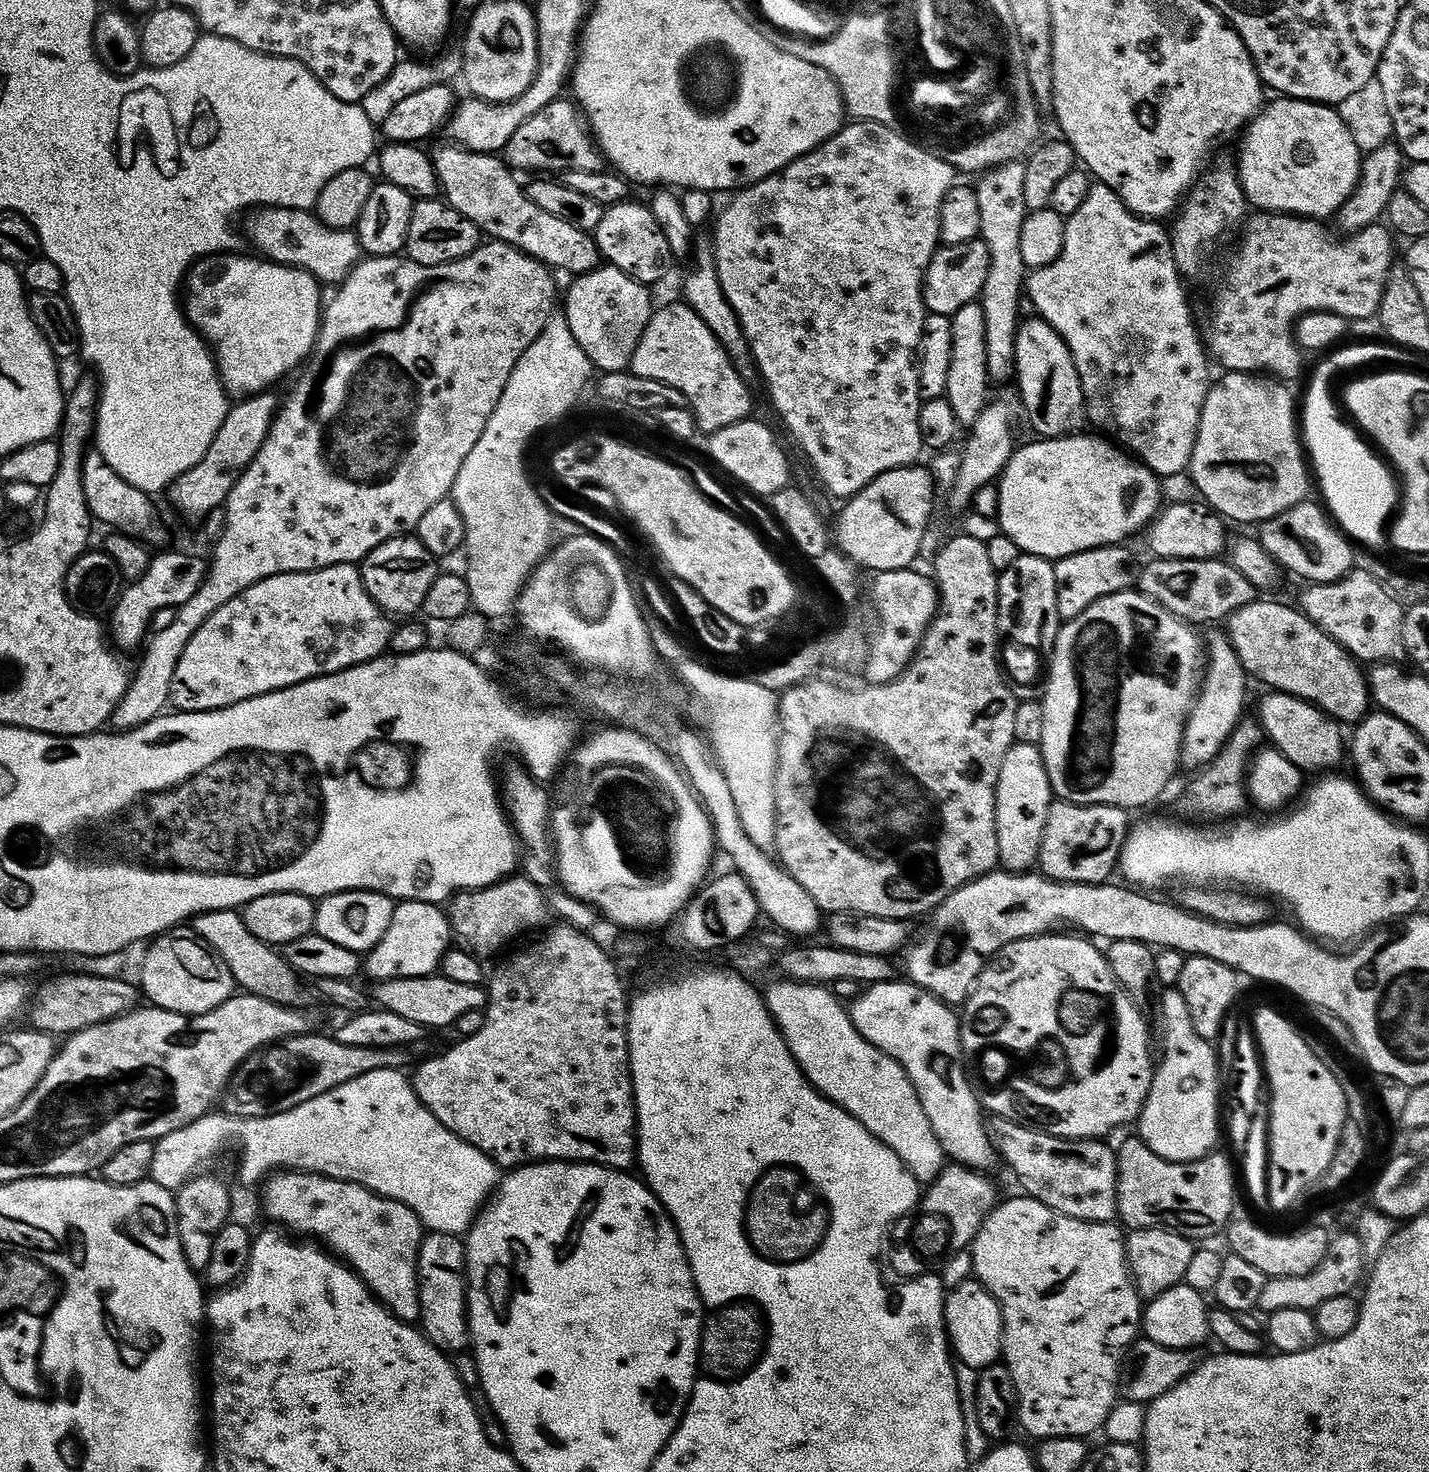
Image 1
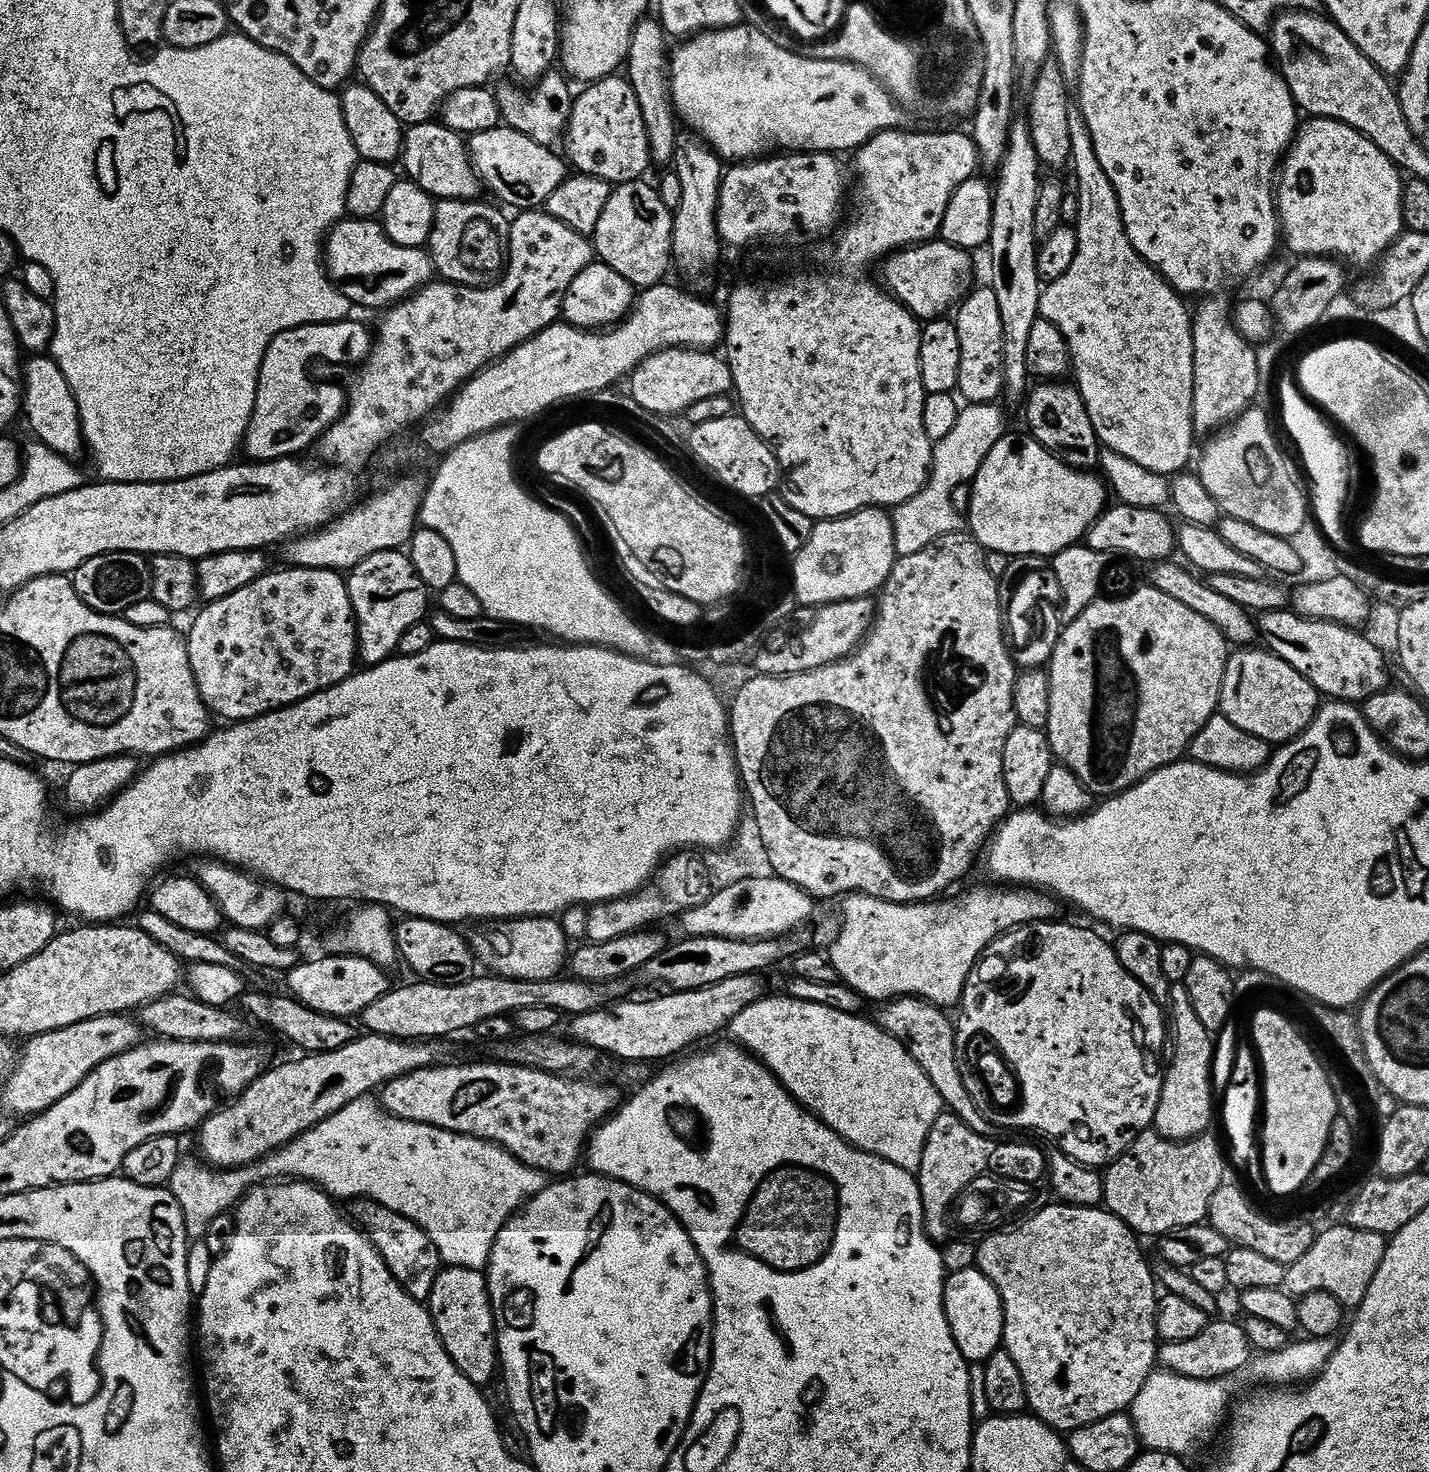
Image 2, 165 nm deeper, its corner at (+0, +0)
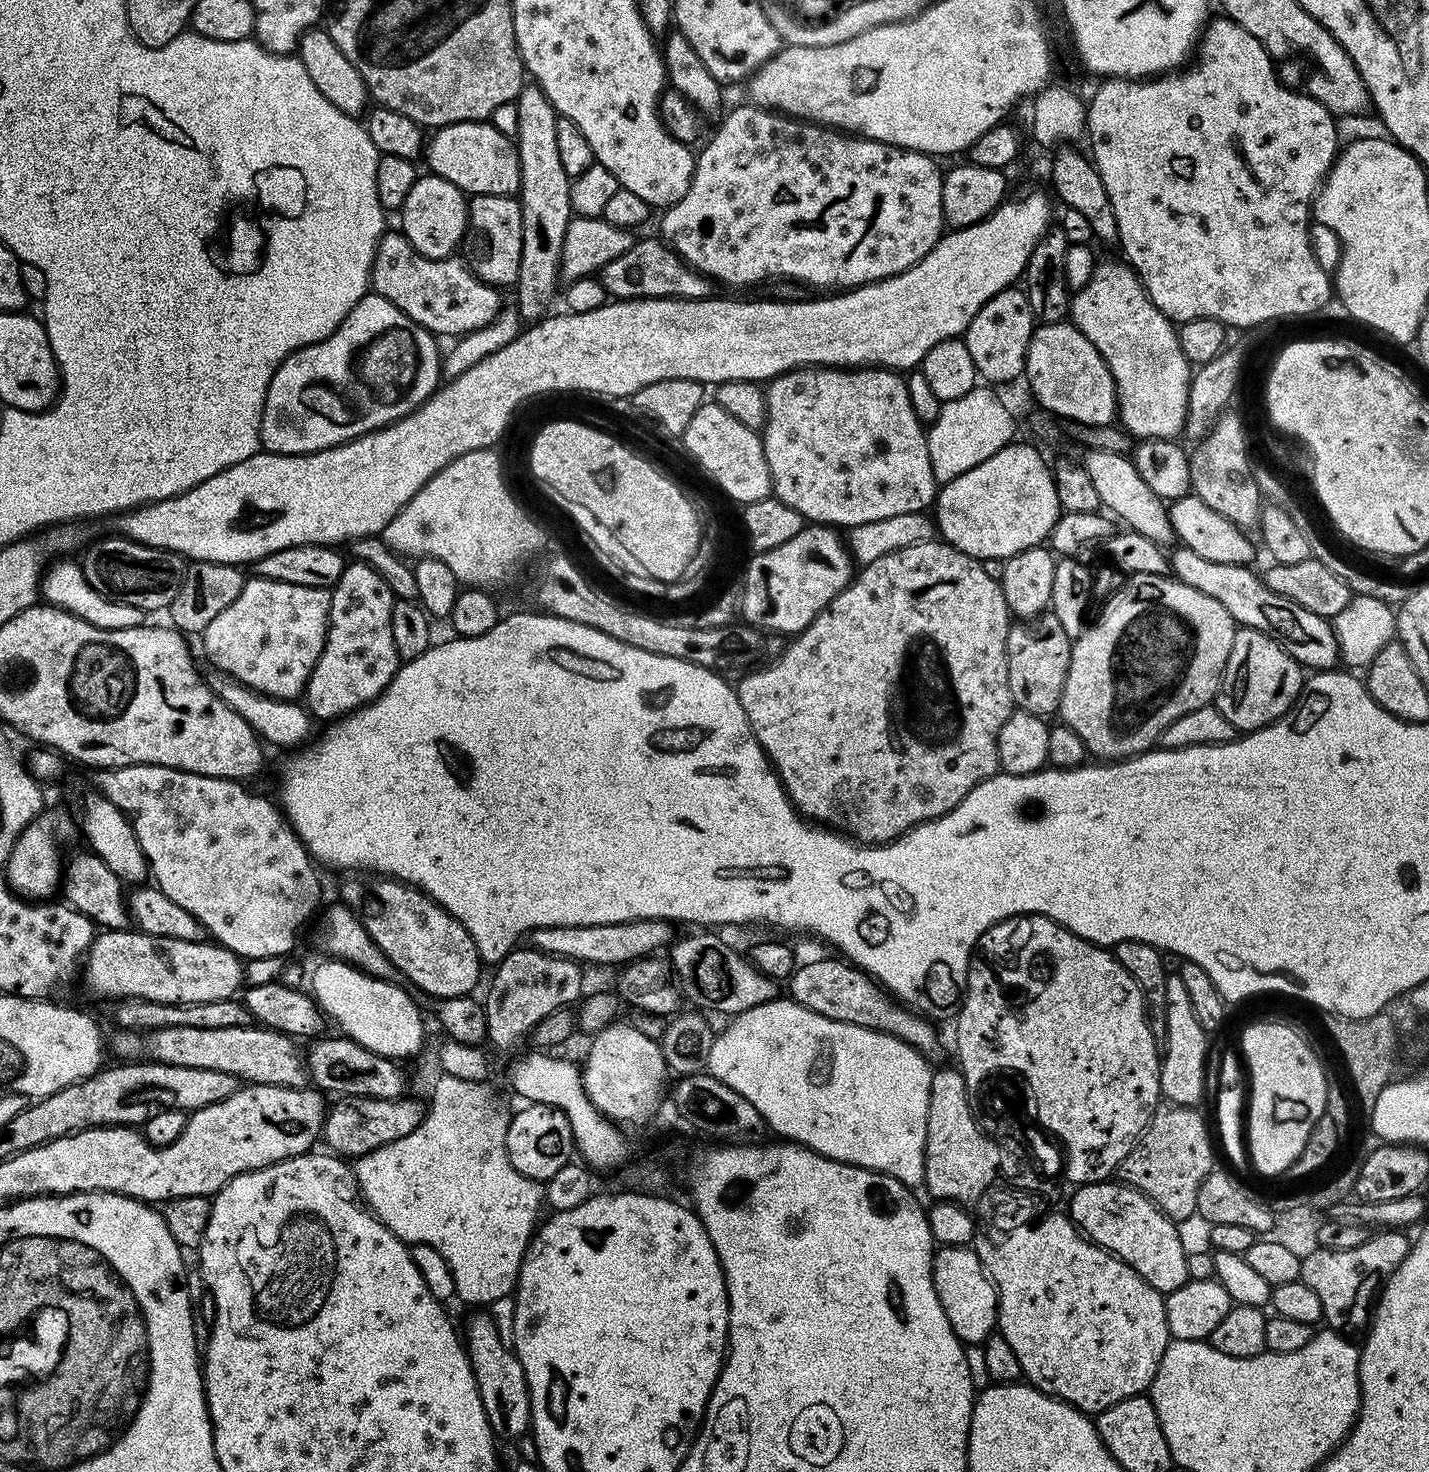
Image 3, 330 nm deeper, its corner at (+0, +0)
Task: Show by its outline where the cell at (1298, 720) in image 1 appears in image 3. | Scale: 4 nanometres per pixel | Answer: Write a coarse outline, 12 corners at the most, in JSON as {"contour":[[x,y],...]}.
{"contour":[[1237,627],[1214,703],[1241,733],[1293,711],[1305,669]]}

